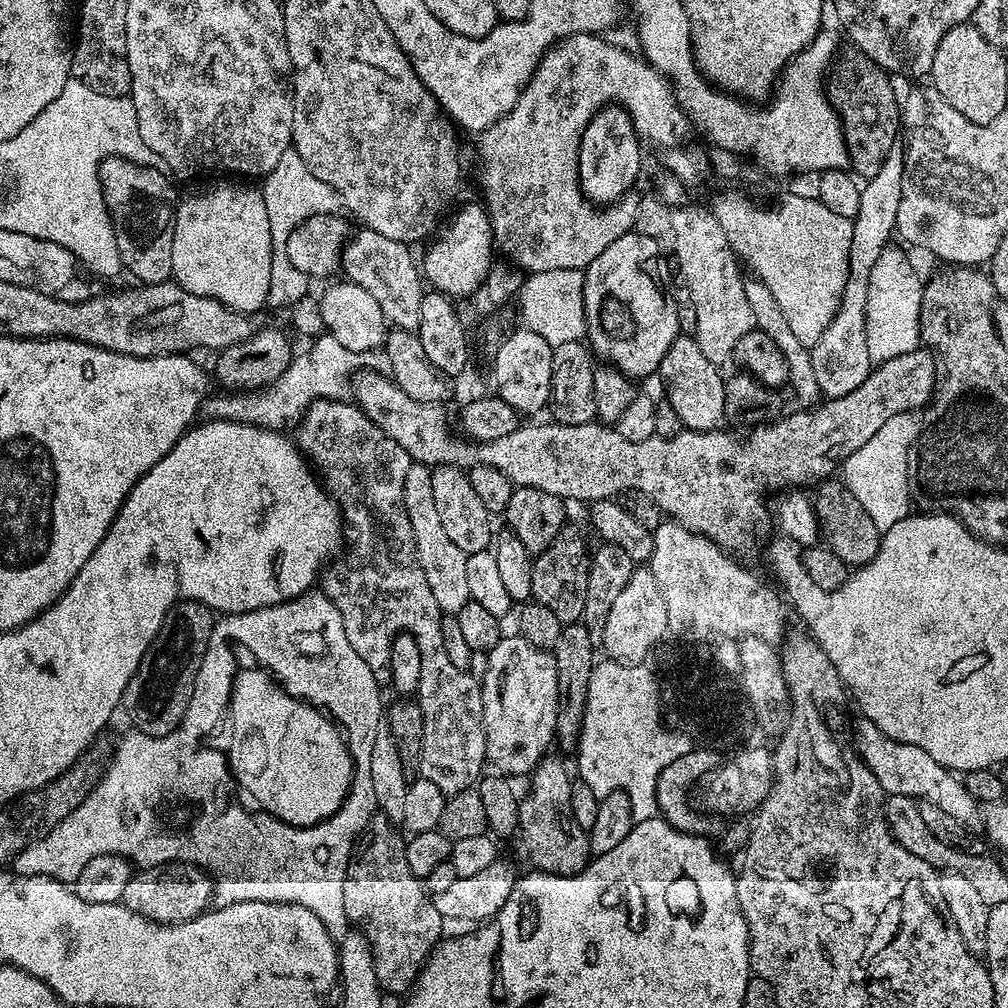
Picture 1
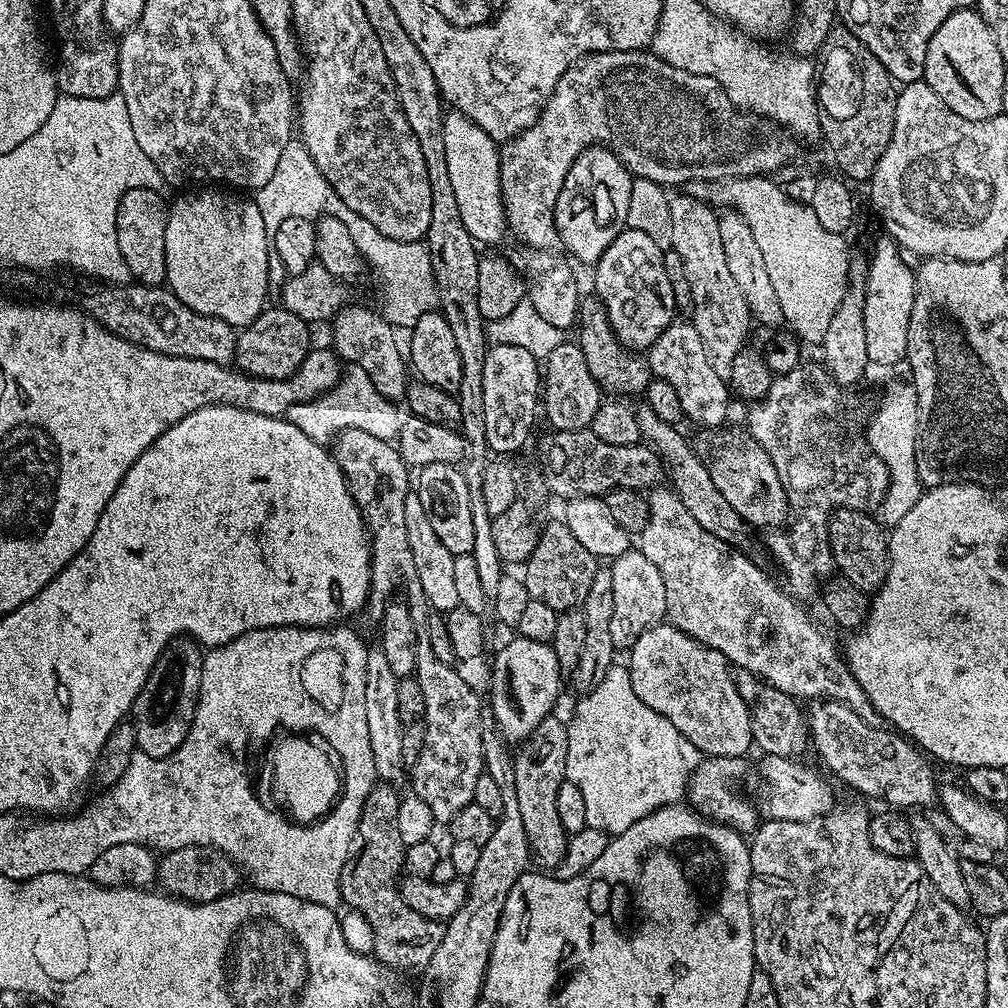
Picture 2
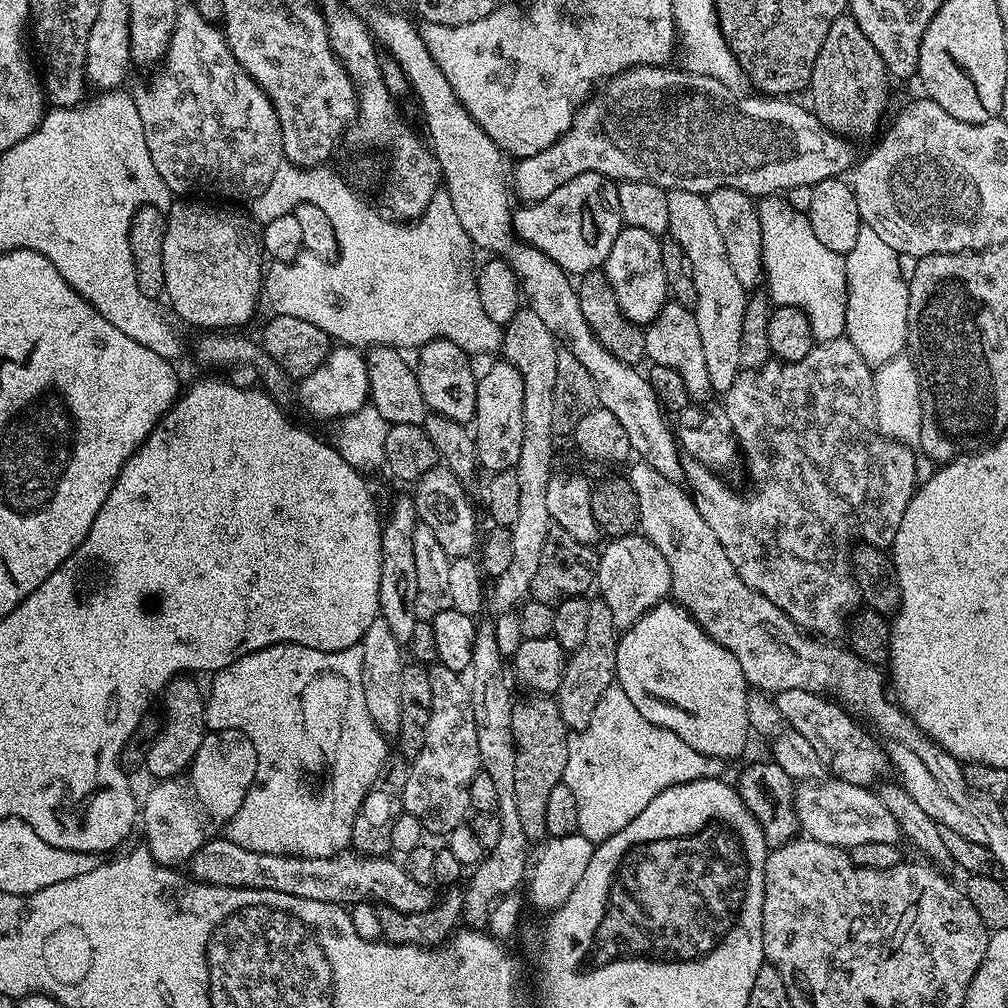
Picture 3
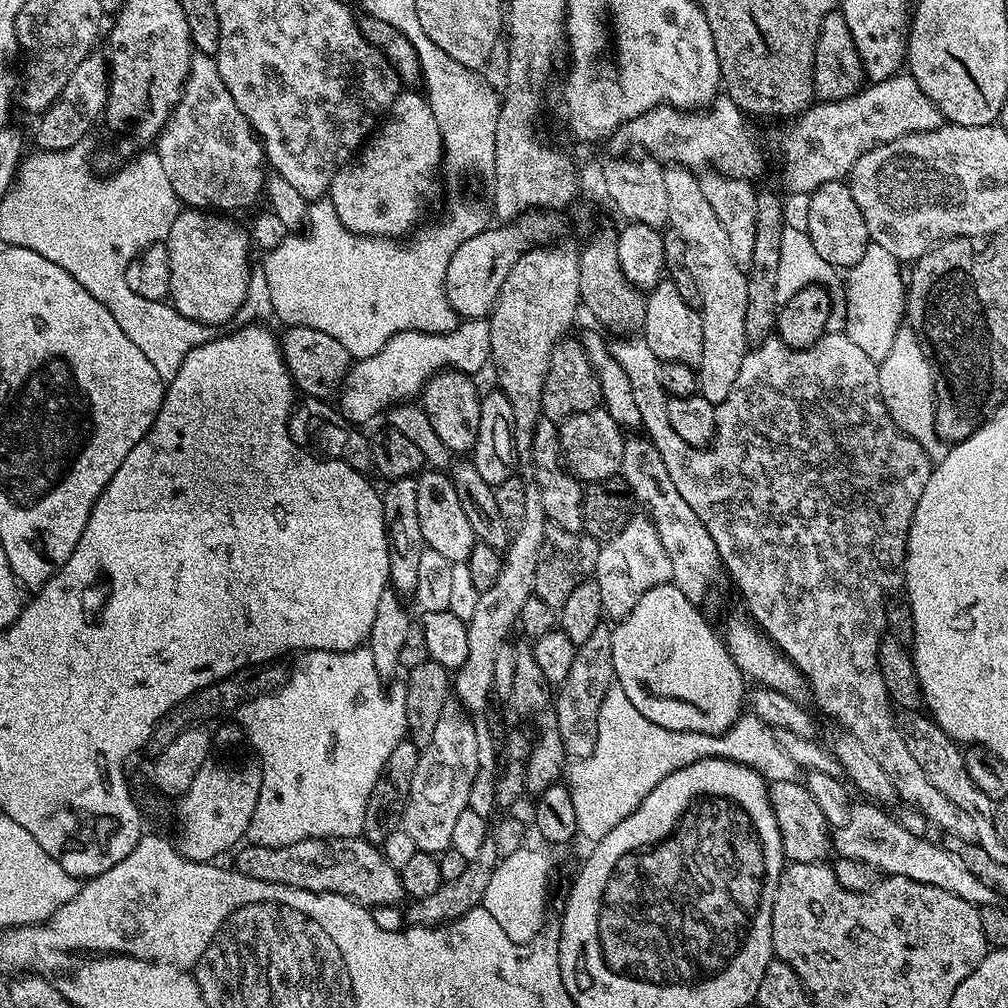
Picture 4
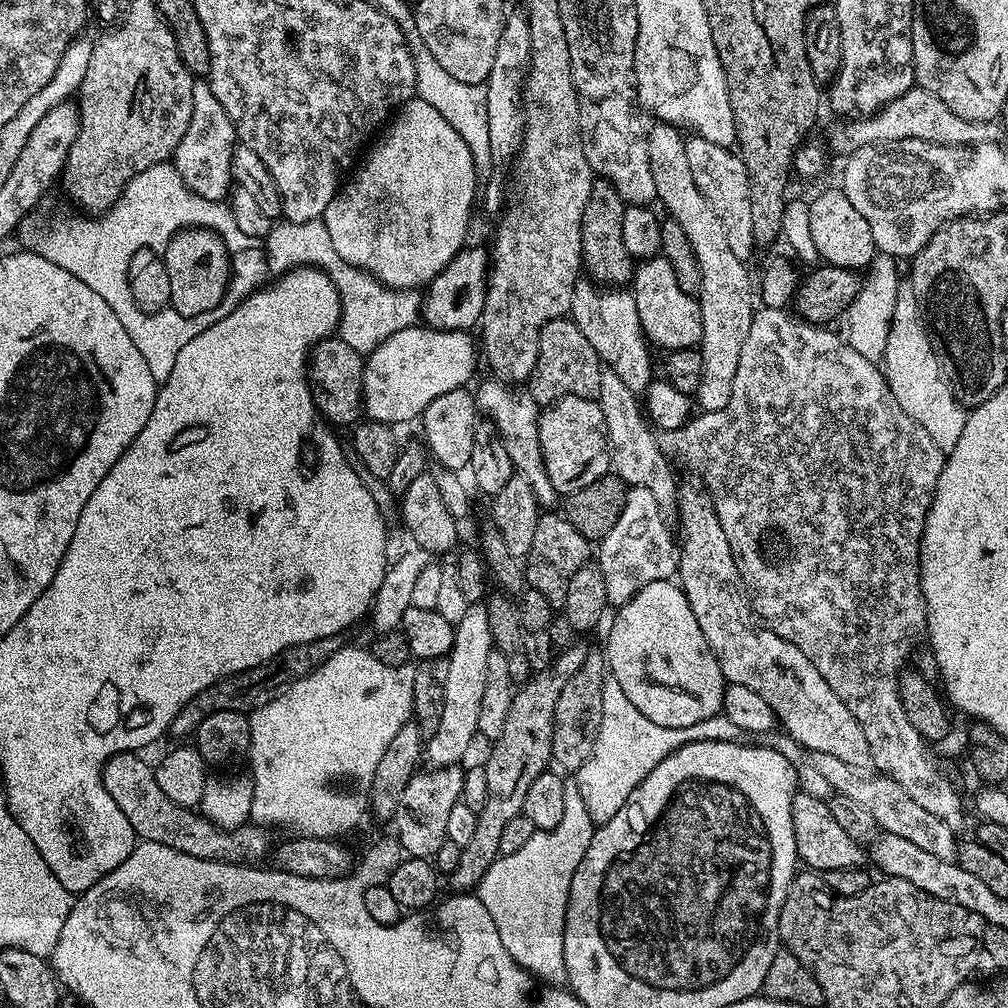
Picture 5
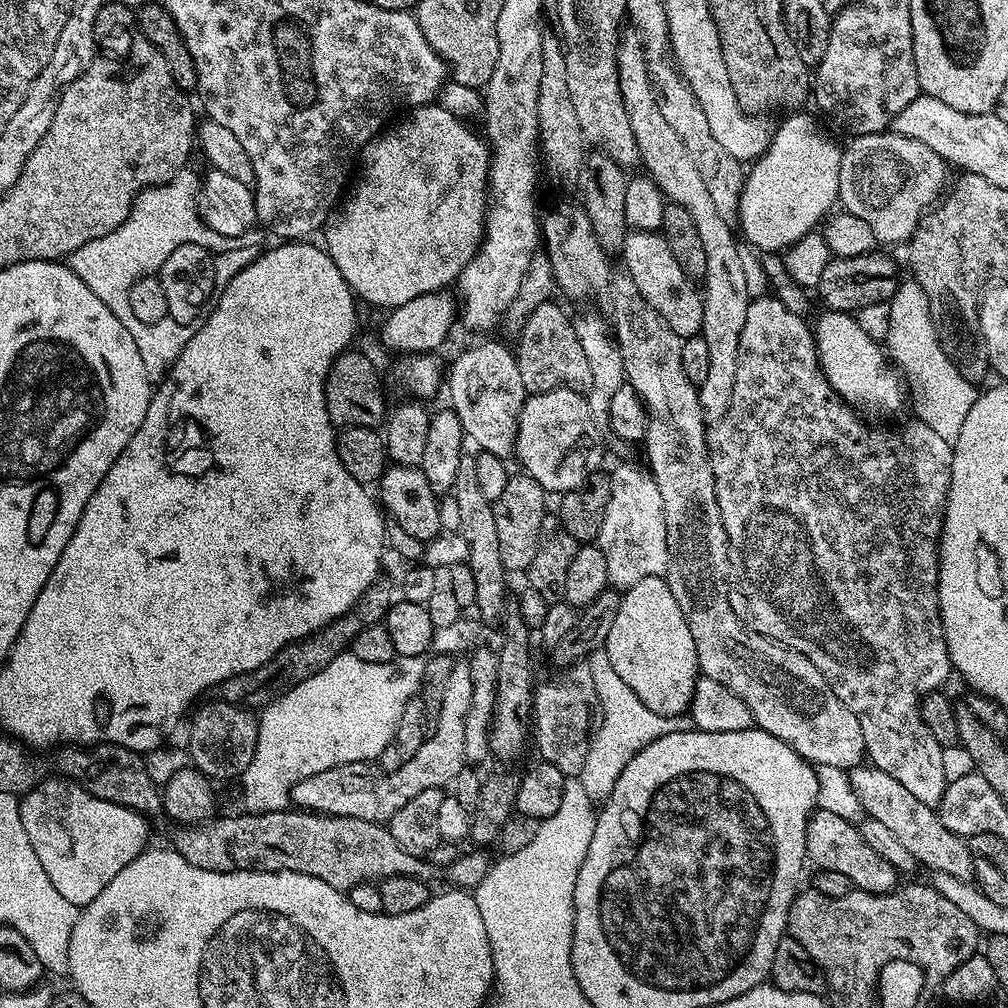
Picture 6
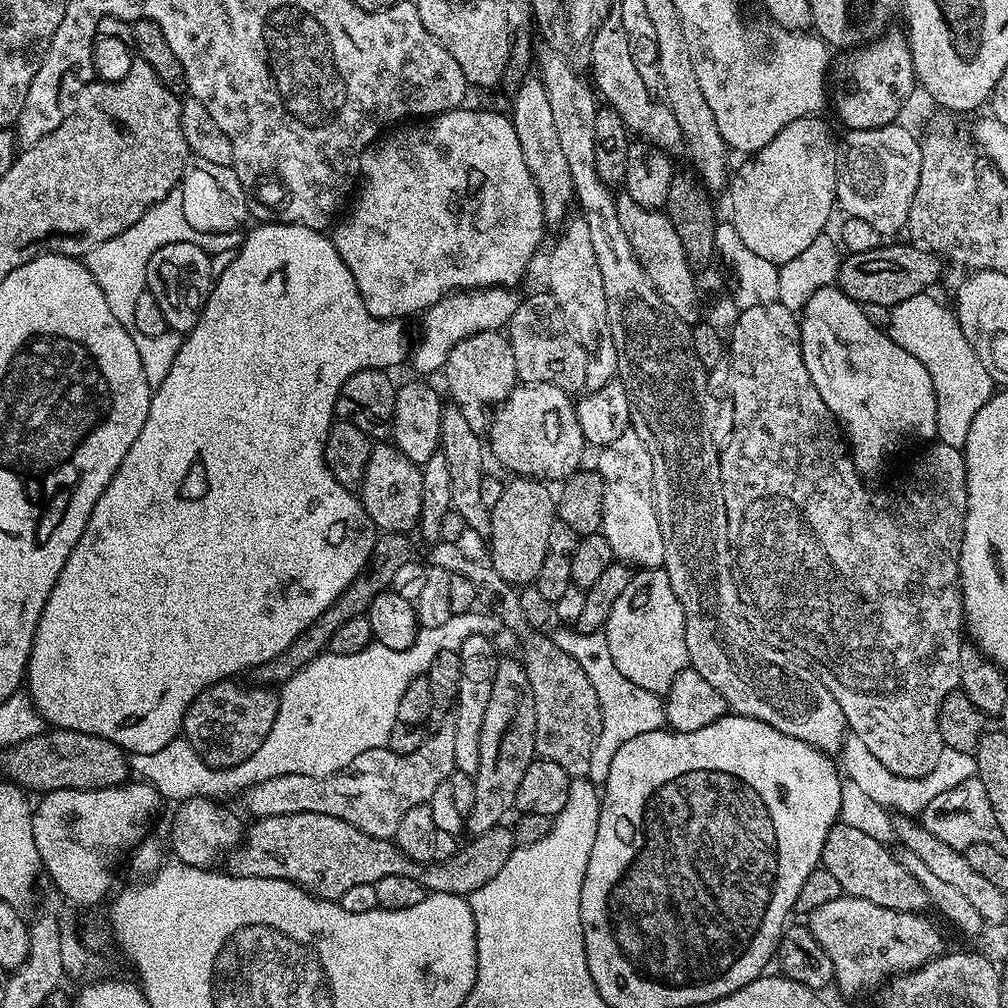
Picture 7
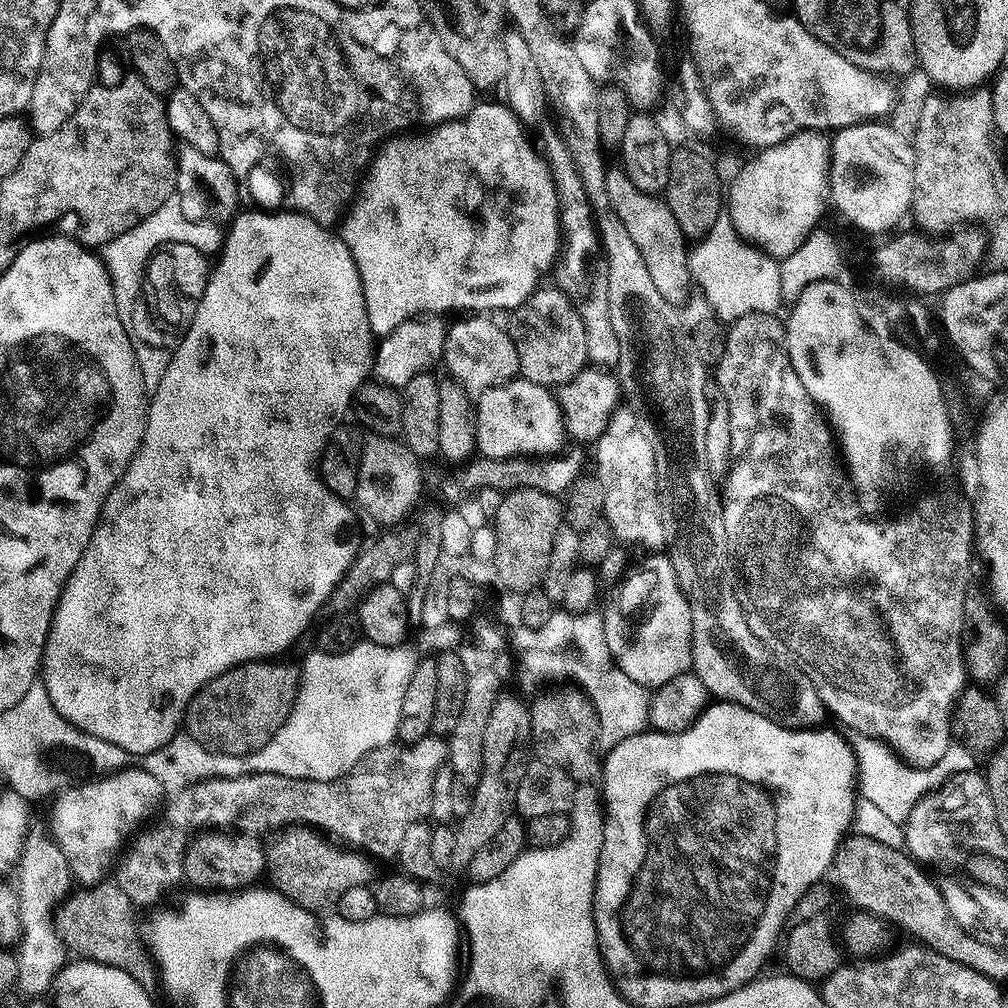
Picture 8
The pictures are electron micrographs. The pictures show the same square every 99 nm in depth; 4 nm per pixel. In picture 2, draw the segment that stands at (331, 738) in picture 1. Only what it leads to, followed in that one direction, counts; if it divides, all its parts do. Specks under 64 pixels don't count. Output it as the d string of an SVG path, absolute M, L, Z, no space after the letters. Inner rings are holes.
M300 734L283 735L268 746L270 748L262 766L262 778L270 786L273 798L297 823L315 823L323 819L339 799L342 787L342 778L333 759L331 762L324 754L325 749L314 743Z

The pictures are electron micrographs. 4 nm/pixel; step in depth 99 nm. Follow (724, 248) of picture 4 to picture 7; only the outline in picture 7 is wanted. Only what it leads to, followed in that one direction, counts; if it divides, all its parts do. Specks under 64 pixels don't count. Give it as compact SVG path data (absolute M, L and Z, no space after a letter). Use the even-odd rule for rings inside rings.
M613 10L608 13L599 30L594 34L592 47L590 49L590 75L595 89L601 97L604 96L607 103L624 119L624 125L628 127L629 133L638 135L647 143L654 144L658 148L673 150L680 148L682 137L680 127L674 118L672 110L665 104L657 102L652 93L649 92L644 81L642 68L636 65L632 57L632 44L628 41L628 32L624 29L624 20Z

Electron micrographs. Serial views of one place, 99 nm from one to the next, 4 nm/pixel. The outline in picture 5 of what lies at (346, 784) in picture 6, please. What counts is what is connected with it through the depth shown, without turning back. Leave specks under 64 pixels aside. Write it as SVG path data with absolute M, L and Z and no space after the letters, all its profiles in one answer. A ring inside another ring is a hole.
M483 603L469 604L466 614L454 625L456 634L454 646L448 653L450 671L446 677L446 698L442 698L442 722L438 722L438 730L426 740L426 760L432 768L451 768L461 763L460 759L468 752L472 739L478 736L478 714L482 711L482 694L486 694L486 674L490 670L490 658L494 651L490 622Z

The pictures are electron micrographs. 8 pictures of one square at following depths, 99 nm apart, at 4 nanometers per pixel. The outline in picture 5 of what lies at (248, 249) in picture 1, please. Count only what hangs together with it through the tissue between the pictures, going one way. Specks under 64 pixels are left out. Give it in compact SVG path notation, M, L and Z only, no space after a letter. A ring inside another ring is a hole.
M183 228L163 249L166 274L170 274L171 307L183 316L201 316L223 302L229 282L230 253L209 228Z

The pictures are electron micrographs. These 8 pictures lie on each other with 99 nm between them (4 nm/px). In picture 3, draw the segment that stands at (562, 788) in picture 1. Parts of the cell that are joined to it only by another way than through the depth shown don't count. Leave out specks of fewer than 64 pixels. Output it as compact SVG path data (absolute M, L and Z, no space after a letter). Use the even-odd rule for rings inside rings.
M528 694L524 701L512 709L512 729L516 753L514 754L514 798L518 802L518 818L530 842L543 841L546 830L546 801L554 786L564 779L570 730L564 725L560 705L551 695Z

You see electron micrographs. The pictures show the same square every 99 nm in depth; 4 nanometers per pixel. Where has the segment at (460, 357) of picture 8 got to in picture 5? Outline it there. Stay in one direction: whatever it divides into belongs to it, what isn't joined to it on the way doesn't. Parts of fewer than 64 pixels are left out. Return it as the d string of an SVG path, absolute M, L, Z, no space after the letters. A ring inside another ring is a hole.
M491 378L480 389L475 389L477 409L484 412L496 423L495 435L503 444L506 453L510 456L519 475L530 478L530 486L534 486L536 501L542 506L552 506L558 500L558 493L546 474L546 466L542 458L542 446L540 445L540 413L541 405L537 404L531 391L521 390L499 378Z

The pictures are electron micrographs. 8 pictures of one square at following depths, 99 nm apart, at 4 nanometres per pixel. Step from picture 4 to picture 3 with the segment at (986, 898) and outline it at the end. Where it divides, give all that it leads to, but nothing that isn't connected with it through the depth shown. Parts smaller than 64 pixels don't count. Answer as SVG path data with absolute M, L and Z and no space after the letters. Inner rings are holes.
M828 778L821 782L799 785L795 794L796 823L801 833L814 841L851 850L870 842L897 845L901 841L900 827L890 810L882 805L879 795L869 787Z

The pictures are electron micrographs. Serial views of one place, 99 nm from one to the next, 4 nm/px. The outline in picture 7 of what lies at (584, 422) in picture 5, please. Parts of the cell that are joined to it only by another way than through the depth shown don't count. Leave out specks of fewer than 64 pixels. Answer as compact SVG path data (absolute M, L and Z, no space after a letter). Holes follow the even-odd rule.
M521 383L513 388L512 393L491 413L486 444L496 455L500 464L505 464L512 474L524 478L535 478L541 482L563 482L581 467L580 459L584 456L586 441L582 434L582 426L576 417L576 406L573 397L563 392L558 386L549 384Z

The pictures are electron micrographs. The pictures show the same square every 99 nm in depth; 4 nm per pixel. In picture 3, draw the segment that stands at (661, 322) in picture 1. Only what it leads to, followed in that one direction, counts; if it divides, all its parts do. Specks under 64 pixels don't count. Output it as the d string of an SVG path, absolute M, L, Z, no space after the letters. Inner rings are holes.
M621 227L602 269L610 286L614 286L614 296L618 298L618 306L622 306L622 314L626 314L630 322L641 326L652 323L652 319L664 309L670 296L666 270L662 270L661 243L661 237L646 230Z

